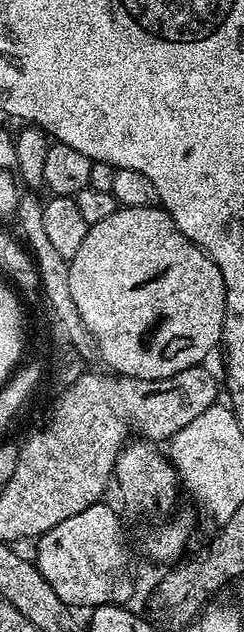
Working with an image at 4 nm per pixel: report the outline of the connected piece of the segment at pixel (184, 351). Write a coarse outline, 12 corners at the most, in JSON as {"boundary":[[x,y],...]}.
{"boundary":[[158,205],[89,226],[68,284],[97,356],[202,365],[220,267]]}

